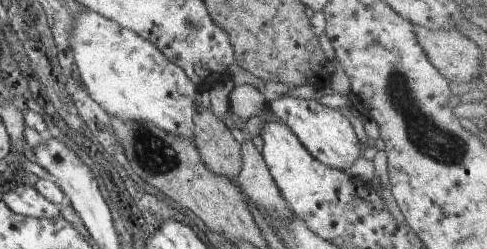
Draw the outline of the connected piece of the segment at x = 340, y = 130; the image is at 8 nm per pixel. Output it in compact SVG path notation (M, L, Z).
M283 97L268 101L267 107L289 126L291 132L299 138L309 154L319 162L347 172L359 158L361 142L355 135L350 119L340 111L323 106L317 100L296 97Z

